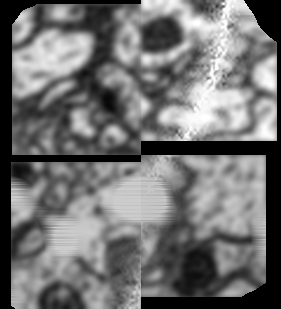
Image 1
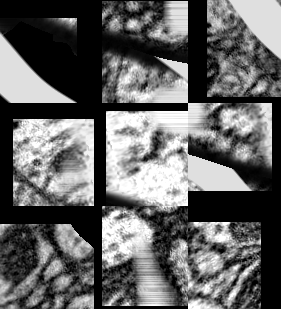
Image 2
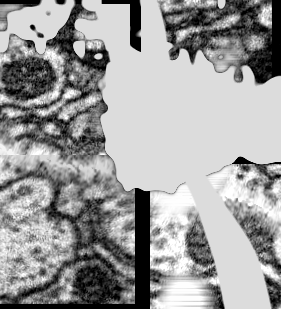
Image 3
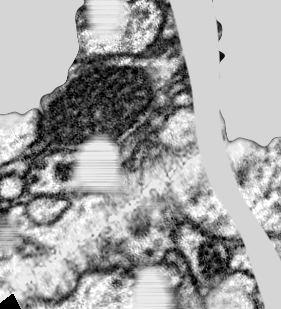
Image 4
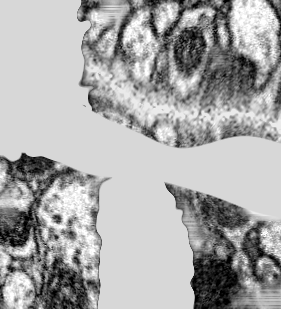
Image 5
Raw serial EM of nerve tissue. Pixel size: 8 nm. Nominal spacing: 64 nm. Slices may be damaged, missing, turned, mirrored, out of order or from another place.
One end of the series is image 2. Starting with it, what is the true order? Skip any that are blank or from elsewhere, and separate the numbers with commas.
2, 1, 3, 5, 4

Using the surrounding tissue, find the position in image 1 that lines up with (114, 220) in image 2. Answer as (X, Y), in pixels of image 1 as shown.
(35, 45)

